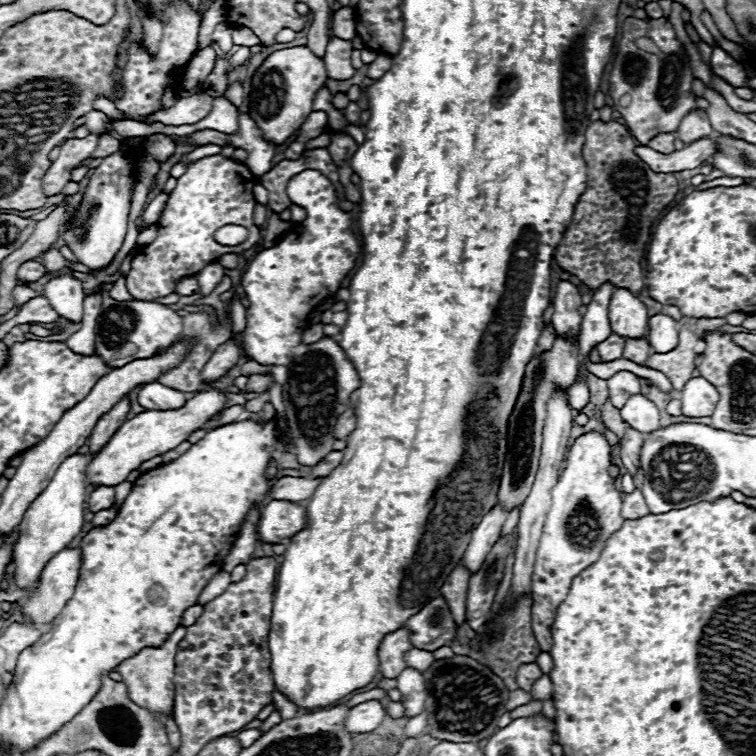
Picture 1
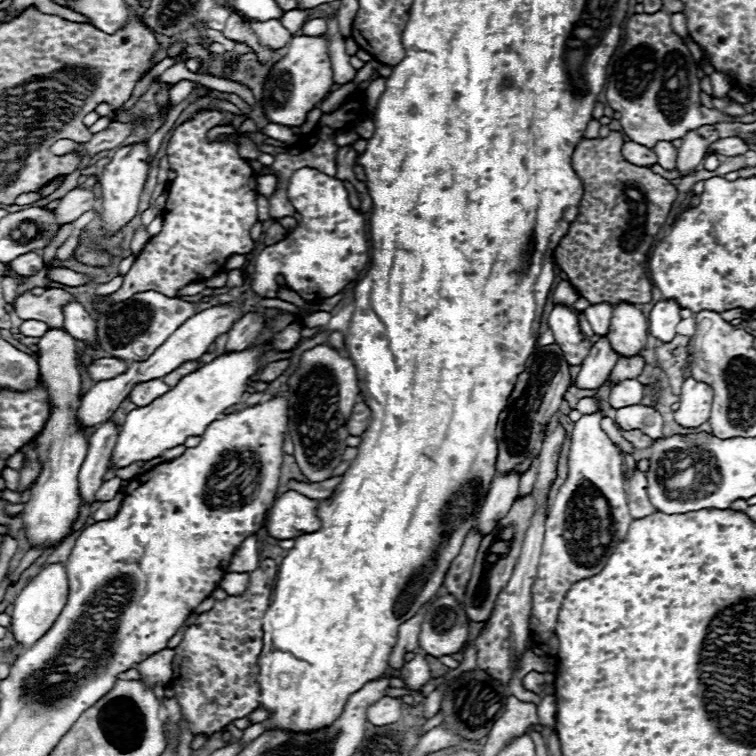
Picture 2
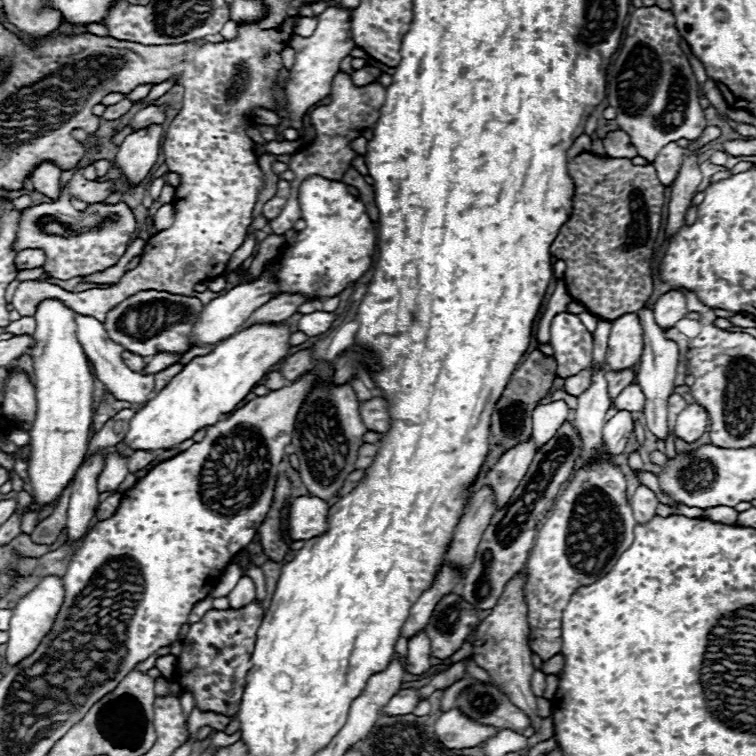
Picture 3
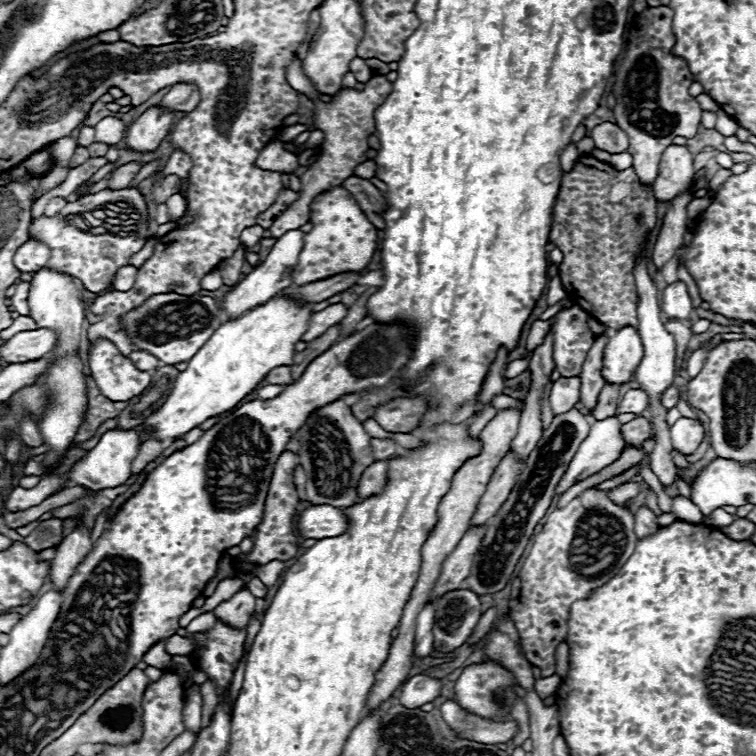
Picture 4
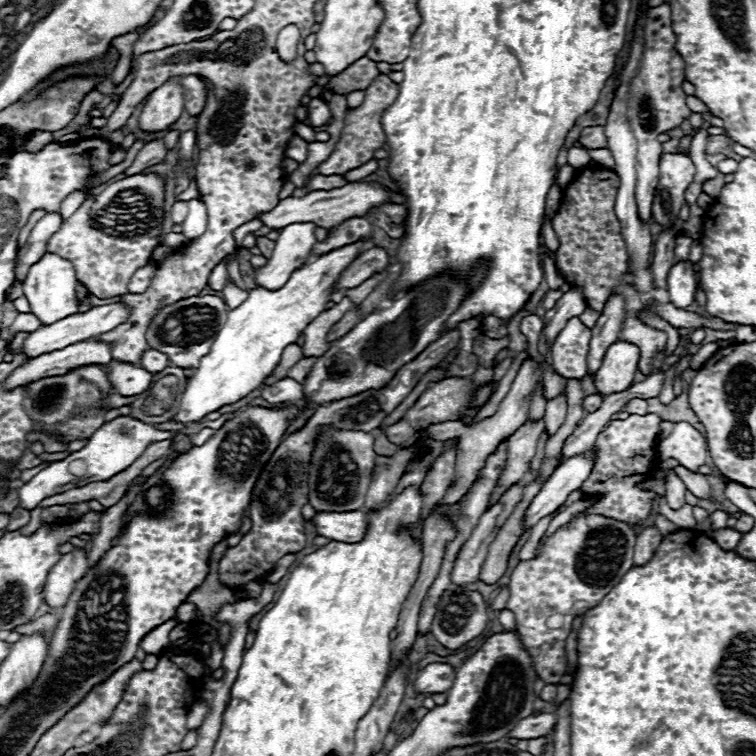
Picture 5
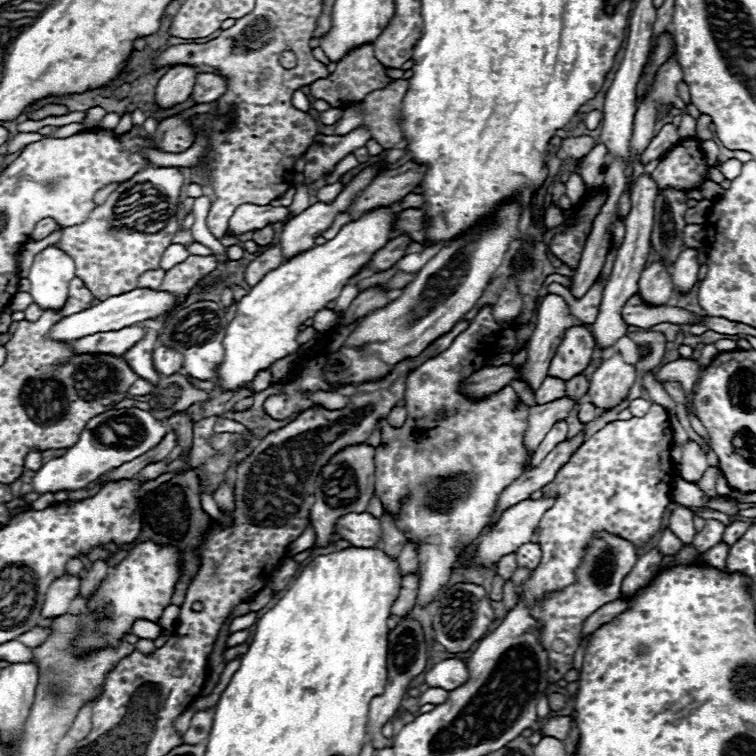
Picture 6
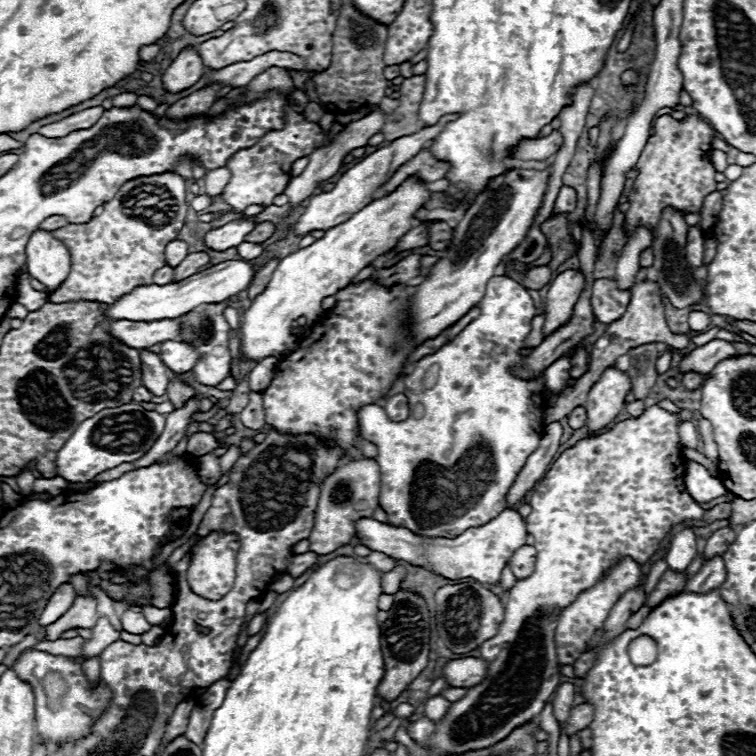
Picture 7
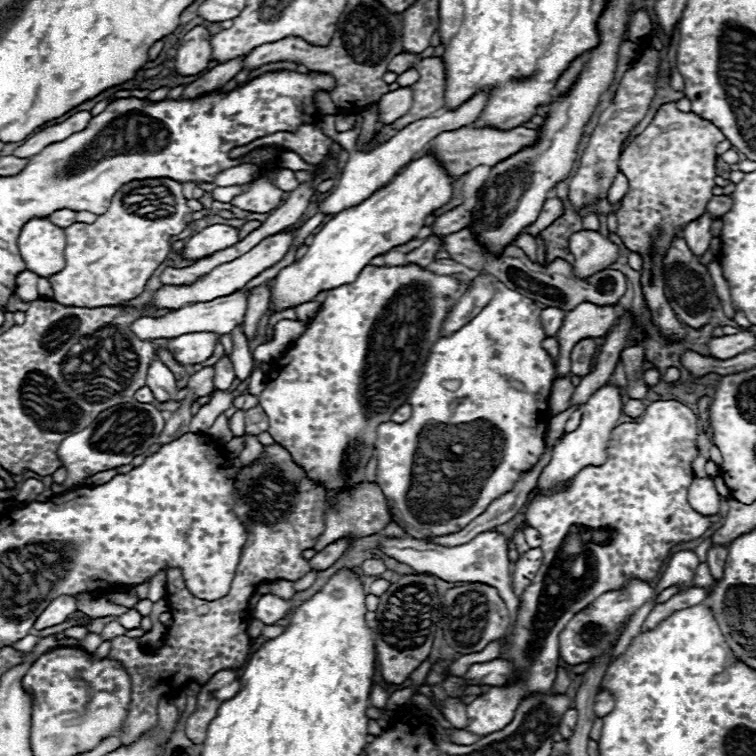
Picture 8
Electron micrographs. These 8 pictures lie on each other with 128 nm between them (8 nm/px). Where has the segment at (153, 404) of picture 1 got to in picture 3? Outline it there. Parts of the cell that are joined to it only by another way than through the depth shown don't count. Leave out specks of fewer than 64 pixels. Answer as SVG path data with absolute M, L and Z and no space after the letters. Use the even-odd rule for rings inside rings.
M76 314L76 336L80 340L80 346L84 348L88 360L92 360L94 364L94 372L96 378L106 386L106 390L118 398L118 400L126 400L126 402L138 402L144 404L146 400L150 400L152 392L154 392L154 376L152 374L140 374L140 372L132 372L120 358L122 350L116 342L112 342L104 330L104 324L98 322L92 316L84 316L84 314Z

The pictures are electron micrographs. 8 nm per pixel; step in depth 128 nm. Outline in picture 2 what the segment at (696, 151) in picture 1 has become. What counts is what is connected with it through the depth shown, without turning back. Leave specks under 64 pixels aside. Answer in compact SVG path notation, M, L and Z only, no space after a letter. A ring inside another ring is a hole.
M738 136L720 138L720 140L716 140L716 142L712 142L708 146L708 154L724 154L724 156L738 156L738 154L742 154L746 150L750 150L748 144ZM630 140L630 142L624 142L624 146L622 146L622 156L624 156L628 162L632 162L632 164L636 164L636 166L644 166L644 168L650 168L650 166L658 164L658 156L656 156L654 150L644 148L644 146L640 146L640 144L632 142L632 140Z

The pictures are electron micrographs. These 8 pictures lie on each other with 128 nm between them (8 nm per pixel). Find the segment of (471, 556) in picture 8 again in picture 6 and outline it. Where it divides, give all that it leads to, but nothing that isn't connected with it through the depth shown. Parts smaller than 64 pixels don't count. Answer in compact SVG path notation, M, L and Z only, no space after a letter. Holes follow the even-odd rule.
M542 496L538 500L524 500L508 508L494 530L478 538L480 546L474 564L488 566L492 562L498 562L502 556L514 552L522 544L530 542L534 538L534 528L552 504L554 498ZM350 512L338 518L334 532L360 548L372 548L380 542L380 520L368 512Z

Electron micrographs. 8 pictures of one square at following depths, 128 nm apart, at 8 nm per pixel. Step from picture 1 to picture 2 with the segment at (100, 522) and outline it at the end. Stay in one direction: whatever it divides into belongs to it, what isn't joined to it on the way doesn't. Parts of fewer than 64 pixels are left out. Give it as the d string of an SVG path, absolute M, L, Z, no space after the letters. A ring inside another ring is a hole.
M118 492L116 496L114 496L114 500L110 500L110 502L102 502L100 506L98 506L98 510L94 512L94 520L96 522L100 522L100 520L110 520L112 516L116 516L116 512L120 510L120 506L122 506L122 492Z

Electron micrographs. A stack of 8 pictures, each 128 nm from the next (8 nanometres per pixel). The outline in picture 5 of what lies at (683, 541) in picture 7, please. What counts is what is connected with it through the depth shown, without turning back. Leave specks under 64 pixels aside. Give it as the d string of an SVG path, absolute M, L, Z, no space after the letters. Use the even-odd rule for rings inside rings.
M672 468L664 470L664 488L666 488L666 500L668 506L672 510L678 510L686 504L684 494L686 494L686 486L682 484L682 480L676 476L676 472Z

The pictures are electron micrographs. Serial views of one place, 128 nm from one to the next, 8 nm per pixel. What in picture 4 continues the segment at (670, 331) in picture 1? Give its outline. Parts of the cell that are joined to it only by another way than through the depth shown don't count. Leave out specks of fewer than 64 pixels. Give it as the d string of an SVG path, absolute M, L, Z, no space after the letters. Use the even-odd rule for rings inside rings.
M674 282L666 286L662 294L662 316L664 318L676 318L676 320L686 320L692 314L692 300L686 290L686 284Z

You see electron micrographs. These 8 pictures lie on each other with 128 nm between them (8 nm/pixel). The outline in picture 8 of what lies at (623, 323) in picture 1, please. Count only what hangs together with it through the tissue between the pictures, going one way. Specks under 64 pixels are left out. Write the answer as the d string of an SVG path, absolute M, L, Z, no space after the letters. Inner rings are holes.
M606 382L604 386L600 386L590 400L582 406L582 422L578 426L578 430L566 434L552 452L552 460L550 464L544 468L544 472L540 474L536 492L544 492L548 490L552 484L556 482L566 482L570 478L574 478L582 468L586 466L600 466L606 462L606 448L608 448L608 440L610 440L610 432L612 428L616 428L618 418L622 414L622 394L620 388L614 386L612 382Z

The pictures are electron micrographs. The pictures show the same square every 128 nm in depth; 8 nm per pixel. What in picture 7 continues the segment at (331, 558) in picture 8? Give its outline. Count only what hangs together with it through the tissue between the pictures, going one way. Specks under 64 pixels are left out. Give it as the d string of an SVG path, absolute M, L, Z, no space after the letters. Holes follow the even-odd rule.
M306 552L306 554L298 554L292 558L292 562L288 564L288 572L292 578L298 578L300 574L304 574L308 568L312 568L318 562L318 556L314 552Z

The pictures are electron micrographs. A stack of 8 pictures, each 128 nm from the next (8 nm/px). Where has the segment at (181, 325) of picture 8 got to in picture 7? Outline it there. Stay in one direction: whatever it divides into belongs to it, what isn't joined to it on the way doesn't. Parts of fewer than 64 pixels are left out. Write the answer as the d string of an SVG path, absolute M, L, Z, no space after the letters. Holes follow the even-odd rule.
M120 320L110 324L108 332L122 344L128 344L130 348L150 348L152 344L176 338L178 324L174 320L154 320L154 322Z

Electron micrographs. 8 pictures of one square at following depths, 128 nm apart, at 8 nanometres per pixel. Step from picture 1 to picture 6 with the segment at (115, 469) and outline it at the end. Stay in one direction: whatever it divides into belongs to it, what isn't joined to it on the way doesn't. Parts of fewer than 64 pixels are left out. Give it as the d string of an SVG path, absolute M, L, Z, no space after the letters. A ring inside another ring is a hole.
M376 208L358 220L348 222L326 244L320 244L292 258L290 262L268 272L256 286L252 286L250 292L238 302L236 316L230 320L222 340L224 360L216 368L214 378L218 390L224 392L246 388L260 370L266 370L276 360L298 352L300 346L296 336L300 326L308 318L314 318L316 312L326 308L326 304L342 292L348 280L360 272L370 256L390 240L394 220L396 214L392 208Z

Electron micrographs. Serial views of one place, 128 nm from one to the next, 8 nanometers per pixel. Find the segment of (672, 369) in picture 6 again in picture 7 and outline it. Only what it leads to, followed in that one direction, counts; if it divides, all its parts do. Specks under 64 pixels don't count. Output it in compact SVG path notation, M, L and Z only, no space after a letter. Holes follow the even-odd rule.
M712 340L700 348L694 348L690 354L686 354L680 360L680 372L698 372L698 374L710 374L712 368L726 358L736 356L736 350L732 346L732 342L724 342L724 340Z

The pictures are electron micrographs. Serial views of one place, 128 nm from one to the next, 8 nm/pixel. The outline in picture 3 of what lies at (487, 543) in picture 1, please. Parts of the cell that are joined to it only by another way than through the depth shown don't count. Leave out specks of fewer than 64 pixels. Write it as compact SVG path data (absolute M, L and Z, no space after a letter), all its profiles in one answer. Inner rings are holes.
M534 440L506 452L486 474L484 484L492 486L498 510L504 508L504 504L508 504L512 492L518 488L520 480L524 478L532 458L534 458Z

